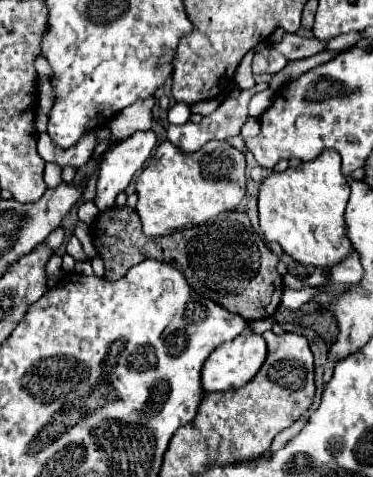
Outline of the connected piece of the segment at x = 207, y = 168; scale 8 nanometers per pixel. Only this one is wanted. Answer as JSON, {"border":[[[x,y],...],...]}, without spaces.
{"border":[[[170,141],[157,145],[147,167],[137,179],[137,213],[143,223],[143,233],[149,237],[169,235],[215,217],[223,211],[239,207],[247,193],[245,157],[229,143],[209,141],[197,153],[181,153]]]}

